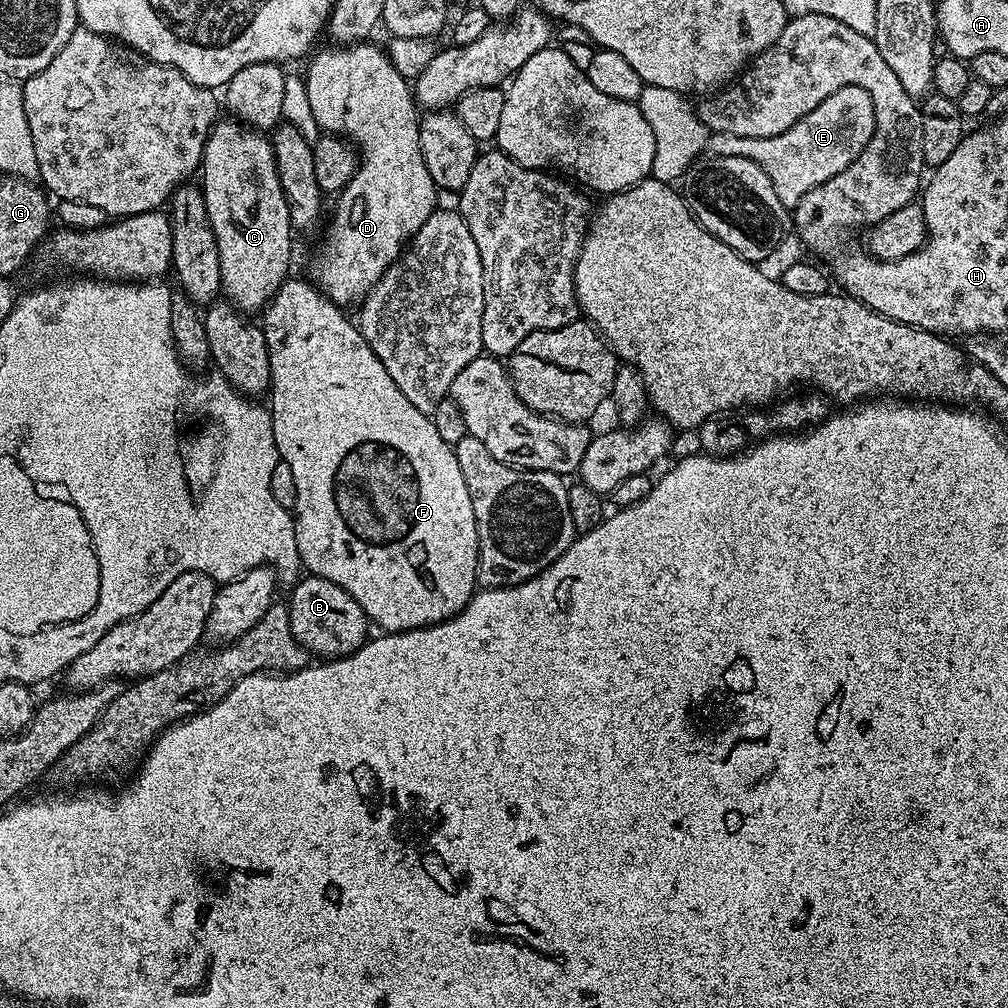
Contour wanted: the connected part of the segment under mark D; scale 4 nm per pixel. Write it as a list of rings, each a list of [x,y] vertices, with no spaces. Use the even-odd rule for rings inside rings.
[[[357,42],[349,44],[347,47],[339,47],[336,50],[339,52],[331,52],[328,48],[322,49],[320,53],[317,51],[307,61],[307,63],[309,62],[308,74],[306,73],[303,77],[306,95],[310,100],[310,106],[313,108],[314,121],[319,125],[321,133],[343,136],[349,144],[358,146],[359,163],[356,165],[356,173],[354,178],[350,178],[350,182],[335,197],[336,209],[332,212],[332,221],[328,224],[328,233],[325,234],[324,241],[321,242],[320,249],[317,250],[316,257],[312,260],[312,276],[310,275],[311,283],[315,284],[329,300],[333,300],[335,304],[341,306],[349,306],[348,304],[356,306],[363,301],[368,291],[378,282],[378,278],[382,278],[384,271],[398,259],[400,253],[404,251],[406,245],[416,235],[416,231],[422,226],[422,222],[426,222],[426,218],[430,218],[430,214],[436,211],[438,207],[438,201],[436,201],[438,189],[436,183],[430,178],[430,170],[426,170],[426,162],[422,158],[422,150],[420,149],[420,122],[422,116],[414,99],[413,85],[405,80],[402,74],[398,74],[398,70],[394,70],[387,51],[381,45],[379,48],[378,45],[372,43]]]

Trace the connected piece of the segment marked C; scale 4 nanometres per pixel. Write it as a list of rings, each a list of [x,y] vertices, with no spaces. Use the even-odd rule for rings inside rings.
[[[235,118],[217,119],[212,125],[212,132],[206,138],[206,146],[204,147],[204,159],[202,161],[202,173],[204,172],[204,184],[202,183],[202,191],[204,193],[204,201],[206,202],[206,214],[210,226],[216,235],[218,242],[218,266],[222,270],[222,282],[220,287],[223,295],[227,297],[231,303],[235,304],[241,312],[245,314],[259,313],[261,309],[267,305],[272,296],[278,289],[283,286],[285,280],[289,279],[290,272],[288,267],[292,264],[292,237],[294,231],[292,229],[290,210],[288,209],[286,198],[283,196],[282,183],[279,182],[278,170],[276,169],[274,150],[272,149],[271,139],[263,131],[250,128],[246,124],[241,124]]]

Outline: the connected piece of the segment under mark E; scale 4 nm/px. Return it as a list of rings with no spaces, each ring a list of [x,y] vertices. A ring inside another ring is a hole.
[[[842,86],[842,90],[834,90],[830,98],[814,106],[814,110],[794,122],[790,130],[782,130],[782,134],[770,138],[742,138],[742,134],[714,132],[708,137],[707,151],[714,156],[750,158],[750,162],[758,162],[774,182],[774,194],[778,194],[782,206],[794,210],[814,186],[828,182],[860,157],[874,134],[875,125],[870,94],[862,90],[862,86]]]

